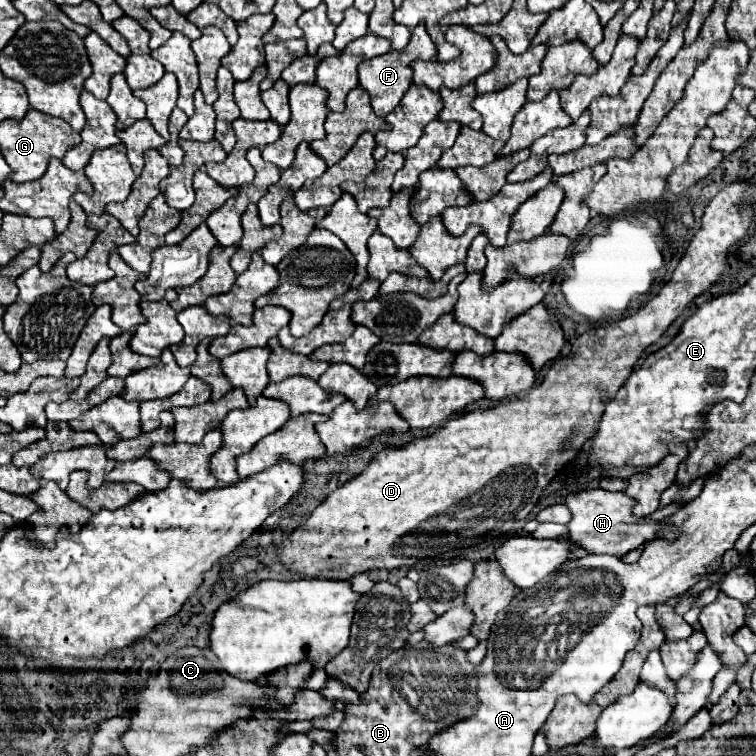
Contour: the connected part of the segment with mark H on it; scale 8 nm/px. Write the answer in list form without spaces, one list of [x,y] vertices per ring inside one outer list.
[[[589,488],[565,498],[565,506],[571,510],[571,522],[567,524],[565,538],[575,542],[589,554],[611,554],[623,558],[627,552],[637,550],[645,542],[657,538],[657,534],[665,534],[667,526],[661,522],[653,522],[649,518],[635,518],[631,514],[631,498],[623,492],[607,492],[601,488]]]

